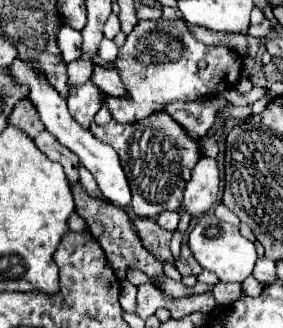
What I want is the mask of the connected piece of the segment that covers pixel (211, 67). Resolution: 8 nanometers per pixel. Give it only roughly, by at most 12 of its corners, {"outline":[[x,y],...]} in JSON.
{"outline":[[139,20],[119,50],[121,124],[235,88],[243,58],[185,20]]}

